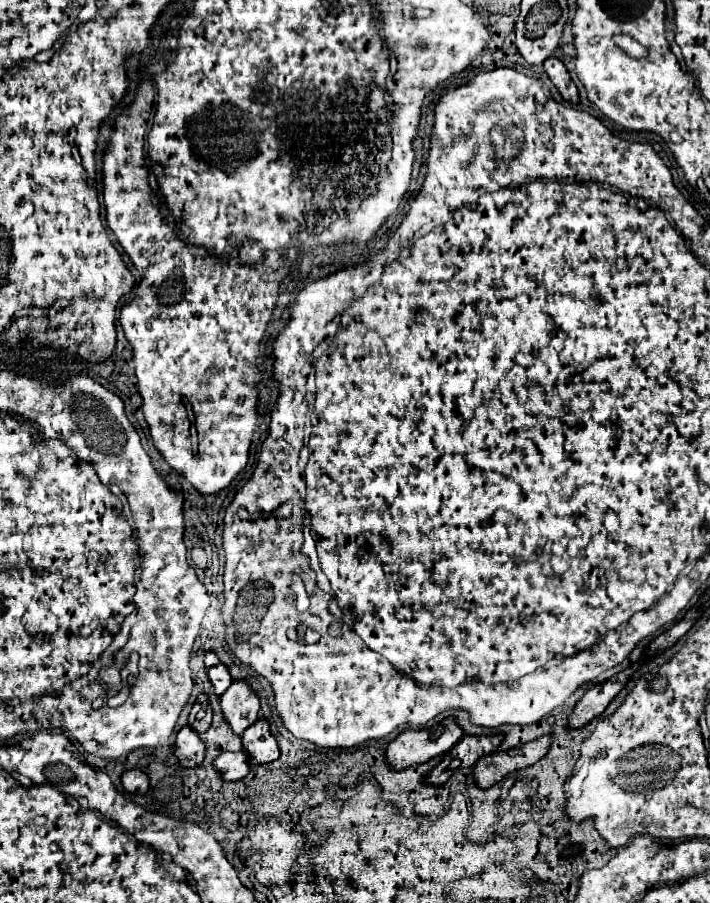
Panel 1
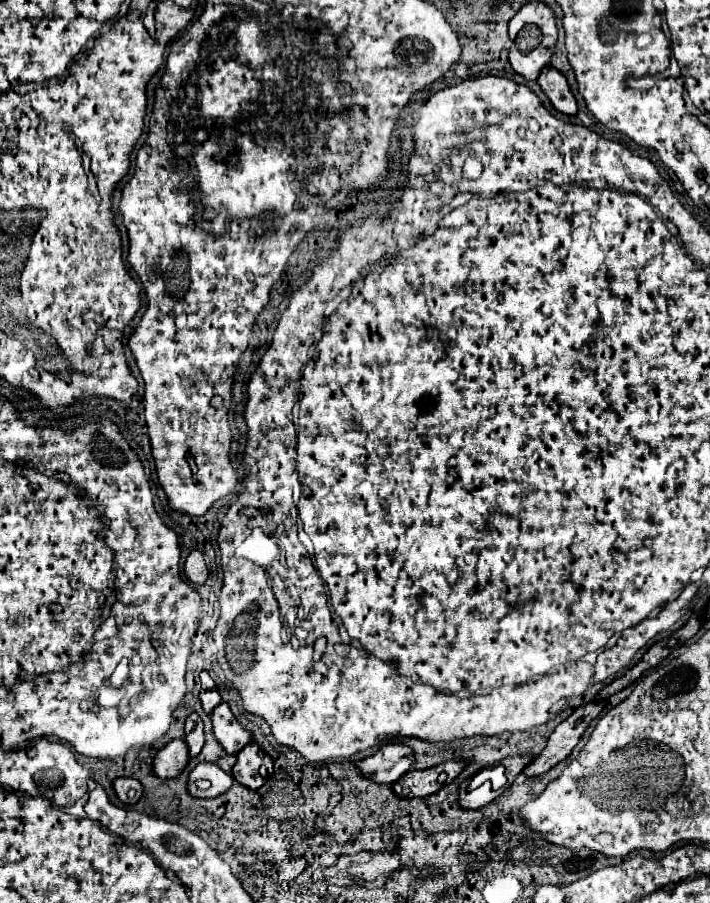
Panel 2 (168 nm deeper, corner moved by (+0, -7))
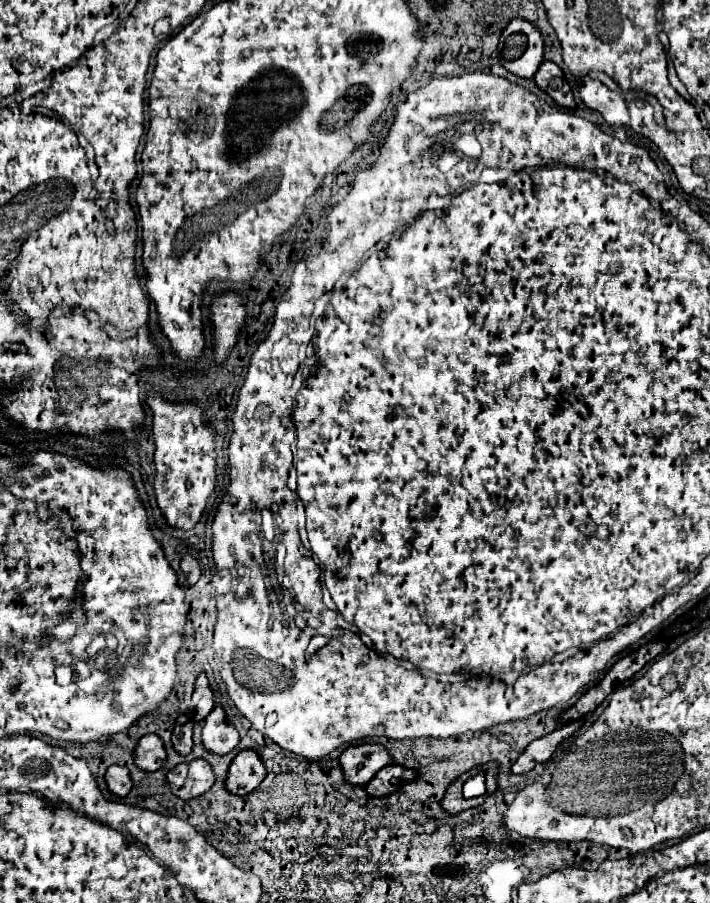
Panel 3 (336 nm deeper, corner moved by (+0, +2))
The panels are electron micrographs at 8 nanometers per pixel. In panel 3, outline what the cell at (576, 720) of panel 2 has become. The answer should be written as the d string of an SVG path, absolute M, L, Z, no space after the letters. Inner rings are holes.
M583 720L569 722L569 724L561 726L559 730L551 732L551 734L539 738L539 740L535 740L535 742L531 742L531 744L525 748L525 752L513 762L513 766L511 766L513 774L525 774L525 772L533 770L537 764L547 762L547 760L551 758L551 754L555 752L557 744L559 744L563 738L571 736L573 732L577 732L579 726L581 726L581 722L583 722Z

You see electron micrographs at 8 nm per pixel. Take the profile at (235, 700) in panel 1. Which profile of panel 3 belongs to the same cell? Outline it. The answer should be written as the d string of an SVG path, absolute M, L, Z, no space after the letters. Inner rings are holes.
M215 706L203 720L203 746L211 754L227 754L239 744L239 732L227 720L221 706Z

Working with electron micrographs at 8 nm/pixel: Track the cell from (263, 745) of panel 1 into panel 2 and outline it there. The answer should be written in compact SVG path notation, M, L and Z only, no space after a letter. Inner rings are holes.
M251 741L239 751L231 773L237 783L249 789L259 789L273 775L273 759L255 741Z

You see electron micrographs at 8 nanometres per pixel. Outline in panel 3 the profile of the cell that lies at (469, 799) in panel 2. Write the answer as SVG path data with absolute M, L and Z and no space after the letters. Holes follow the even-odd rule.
M459 776L459 778L447 788L443 800L439 802L441 808L443 808L447 814L451 814L451 816L455 816L455 814L459 814L459 812L463 812L463 810L467 810L467 808L481 806L481 804L485 802L485 796L465 800L465 798L463 798L463 792L461 792L461 790L463 790L463 782L465 782L465 776Z

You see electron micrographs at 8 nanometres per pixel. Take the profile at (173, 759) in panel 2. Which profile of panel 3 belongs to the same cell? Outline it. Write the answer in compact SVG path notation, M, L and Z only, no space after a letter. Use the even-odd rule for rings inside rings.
M145 734L137 742L133 756L135 756L135 766L141 770L147 770L147 772L159 770L167 760L163 740L157 734Z

